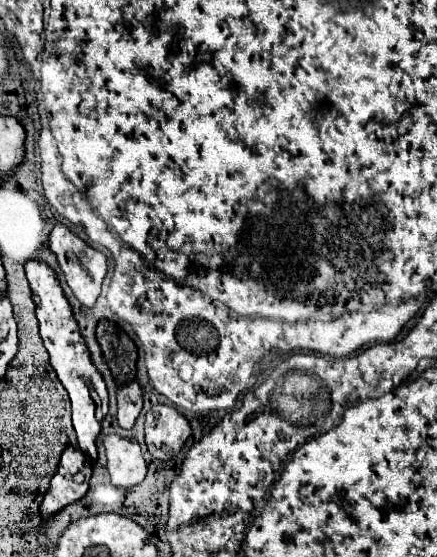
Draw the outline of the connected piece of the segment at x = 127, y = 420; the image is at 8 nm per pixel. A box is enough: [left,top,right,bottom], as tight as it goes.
[117,383,143,429]

